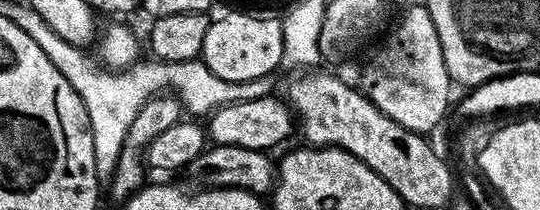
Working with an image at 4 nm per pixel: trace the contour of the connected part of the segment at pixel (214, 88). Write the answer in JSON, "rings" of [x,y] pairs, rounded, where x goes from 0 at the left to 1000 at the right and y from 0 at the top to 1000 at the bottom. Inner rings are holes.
{"rings":[[[74,105],[69,129],[69,181],[83,271],[113,329],[120,386],[135,405],[143,462],[157,500],[165,538],[165,595],[172,633],[172,729],[176,733],[176,819],[185,857],[204,857],[220,719],[228,705],[231,652],[239,633],[239,595],[246,595],[246,557],[261,538],[261,500],[269,500],[289,452],[307,424],[331,476],[337,524],[348,552],[389,552],[391,533],[426,490],[444,490],[456,471],[481,471],[485,452],[504,448],[500,371],[470,376],[459,395],[433,395],[402,367],[376,300],[374,276],[335,290],[333,300],[304,300],[300,290],[259,290],[235,324],[233,338],[204,338],[185,329],[174,276],[159,257],[156,229],[137,224],[128,195],[106,176],[91,119]]]}

